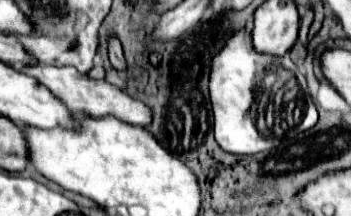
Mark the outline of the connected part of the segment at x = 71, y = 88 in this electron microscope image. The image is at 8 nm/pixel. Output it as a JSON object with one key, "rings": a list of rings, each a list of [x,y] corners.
{"rings":[[[22,66],[24,74],[36,78],[38,82],[42,82],[62,104],[66,104],[70,110],[82,110],[94,118],[100,118],[100,116],[116,116],[118,120],[122,122],[130,122],[130,124],[136,124],[136,126],[148,126],[150,124],[150,108],[144,106],[142,102],[130,98],[124,90],[108,84],[106,80],[92,80],[90,76],[82,76],[78,70],[74,70],[74,66],[64,66],[64,68],[58,68],[58,66]]]}

